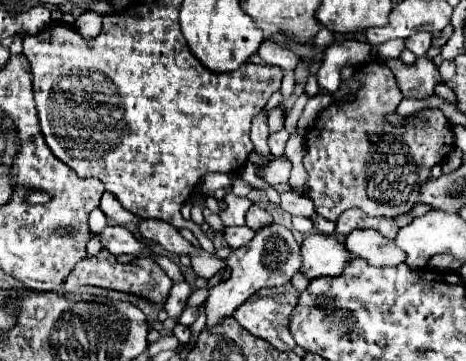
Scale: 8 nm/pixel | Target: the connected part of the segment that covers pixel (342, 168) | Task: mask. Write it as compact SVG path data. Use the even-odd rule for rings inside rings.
M370 62L370 64L362 66L362 70L356 70L356 72L354 72L354 78L362 84L360 90L358 90L358 96L352 98L352 100L344 100L344 102L332 102L326 110L322 110L316 128L306 136L304 168L308 170L308 176L310 176L310 180L308 180L310 198L312 198L314 204L316 204L316 212L318 212L320 216L324 216L326 220L330 220L330 222L336 222L338 216L340 216L344 210L348 210L348 208L360 208L360 210L364 210L364 212L370 214L370 216L390 216L390 218L402 216L402 214L410 212L412 206L418 202L418 188L420 188L420 184L424 184L424 182L430 178L432 166L434 166L436 162L442 162L442 160L446 158L446 154L448 154L448 124L450 124L450 122L446 120L446 116L442 114L442 110L438 110L438 108L426 108L426 110L420 110L420 112L408 116L408 118L406 118L406 124L402 124L402 126L390 124L390 122L386 120L386 116L396 112L396 108L398 108L398 104L400 104L400 100L402 100L404 96L402 96L400 88L398 88L398 82L396 82L394 74L390 72L390 68L388 68L384 62Z

